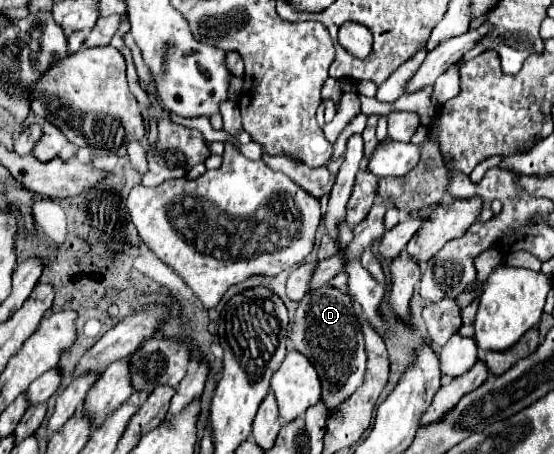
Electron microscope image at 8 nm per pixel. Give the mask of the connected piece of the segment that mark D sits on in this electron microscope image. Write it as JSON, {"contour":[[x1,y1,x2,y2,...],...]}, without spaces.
{"contour":[[322,285,320,289,306,293,298,303,290,341,298,353,316,365,322,383,320,399,330,413,336,413,340,401,348,399,358,389,358,385,362,385,366,371,364,335,356,321,350,297,330,285]]}

